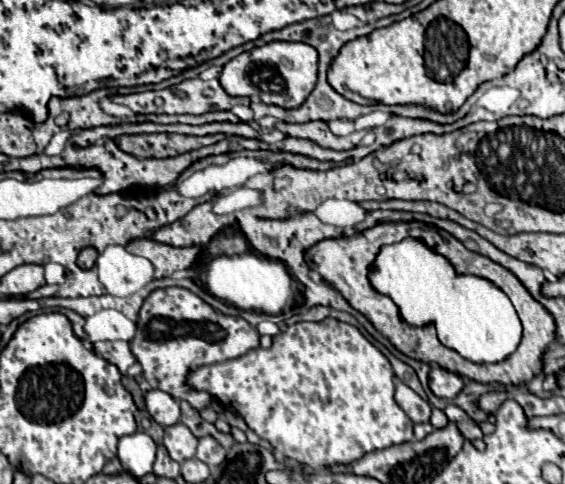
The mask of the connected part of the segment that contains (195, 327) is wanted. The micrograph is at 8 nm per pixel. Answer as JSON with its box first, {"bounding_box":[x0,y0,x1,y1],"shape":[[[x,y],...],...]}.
{"bounding_box":[130,288,260,410],"shape":[[[158,288],[142,304],[138,316],[138,330],[130,340],[132,354],[142,366],[142,376],[156,390],[168,392],[176,400],[188,400],[196,410],[210,404],[210,394],[186,384],[192,370],[232,358],[260,346],[260,334],[240,316],[216,314],[202,298],[186,288]]]}

